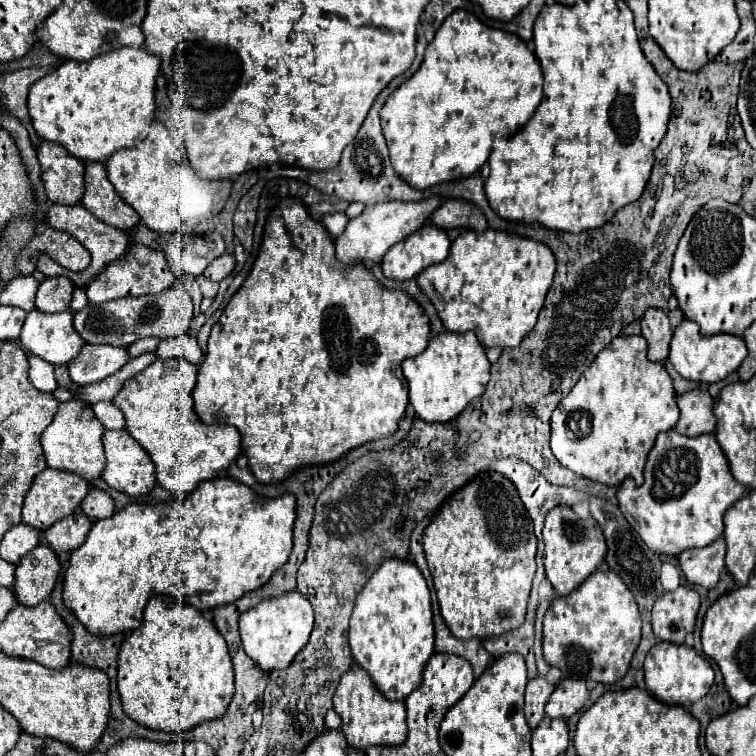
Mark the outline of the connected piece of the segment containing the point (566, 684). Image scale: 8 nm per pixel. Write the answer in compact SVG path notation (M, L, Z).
M563 679L555 691L553 697L549 697L545 705L545 713L549 717L561 717L569 719L577 711L581 711L589 701L589 691L585 687L585 681L575 681L575 679Z

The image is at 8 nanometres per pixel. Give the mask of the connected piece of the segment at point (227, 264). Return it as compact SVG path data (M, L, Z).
M223 253L221 257L217 257L217 259L205 269L205 279L221 281L221 279L225 279L233 269L235 269L235 255L233 255L233 253Z

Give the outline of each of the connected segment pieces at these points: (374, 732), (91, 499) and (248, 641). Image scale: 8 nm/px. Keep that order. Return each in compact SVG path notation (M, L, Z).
M351 667L347 673L343 673L335 697L333 697L333 705L337 715L341 717L343 725L341 725L341 733L345 735L345 739L349 741L349 745L353 749L369 749L373 745L381 745L381 747L395 747L395 745L403 745L407 739L407 723L405 723L405 705L401 701L389 701L383 697L381 691L377 691L377 687L373 685L369 673L361 667Z
M91 489L81 503L81 511L91 519L105 519L115 513L115 503L109 493L101 489Z
M299 591L265 599L257 607L245 611L239 621L243 649L253 659L253 663L263 671L287 669L293 657L307 645L311 629L313 629L313 607Z

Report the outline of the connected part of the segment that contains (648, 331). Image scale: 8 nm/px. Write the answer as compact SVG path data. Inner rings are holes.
M647 309L647 313L641 319L641 331L649 343L649 353L647 353L649 361L665 363L669 355L669 343L673 337L673 329L669 325L665 311Z

